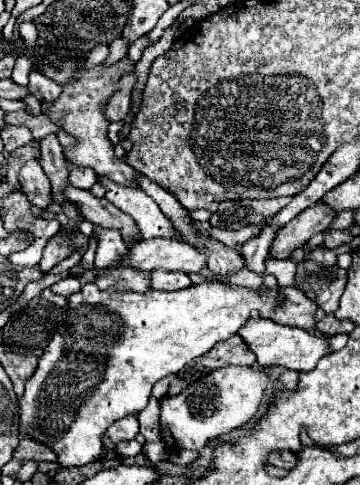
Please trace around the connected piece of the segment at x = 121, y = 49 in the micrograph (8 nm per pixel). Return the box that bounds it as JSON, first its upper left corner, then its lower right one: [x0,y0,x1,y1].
[104,37,128,65]

